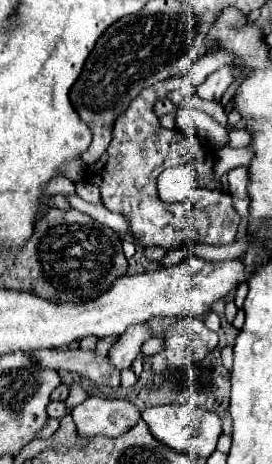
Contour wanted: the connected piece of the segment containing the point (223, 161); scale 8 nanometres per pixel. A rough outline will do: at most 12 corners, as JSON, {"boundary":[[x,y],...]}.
{"boundary":[[223,147],[217,151],[215,175],[249,165],[253,151]]}

